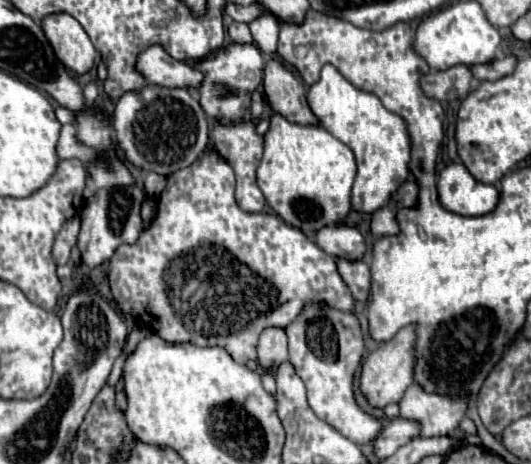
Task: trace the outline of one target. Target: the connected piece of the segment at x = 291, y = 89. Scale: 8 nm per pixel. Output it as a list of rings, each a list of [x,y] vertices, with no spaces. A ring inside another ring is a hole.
[[[276,58],[264,66],[264,94],[272,112],[282,114],[286,120],[294,124],[318,124],[306,104],[302,82]]]

